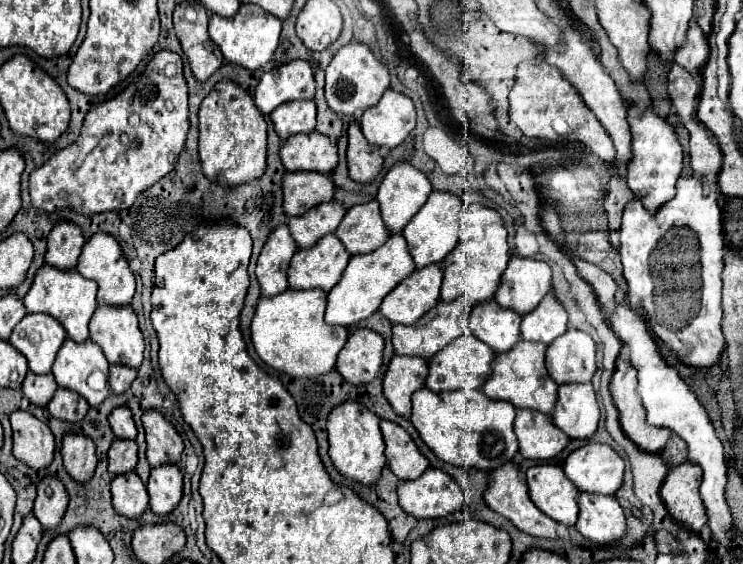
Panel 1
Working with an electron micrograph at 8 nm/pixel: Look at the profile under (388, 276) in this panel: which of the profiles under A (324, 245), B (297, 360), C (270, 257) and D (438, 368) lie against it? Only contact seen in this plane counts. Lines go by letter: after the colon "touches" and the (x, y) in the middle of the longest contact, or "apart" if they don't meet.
A: touches (341, 275)
B: touches (330, 323)
C: apart
D: apart

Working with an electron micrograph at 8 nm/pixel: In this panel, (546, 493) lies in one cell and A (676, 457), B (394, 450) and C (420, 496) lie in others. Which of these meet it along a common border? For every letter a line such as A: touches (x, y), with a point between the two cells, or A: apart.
A: apart
B: apart
C: apart

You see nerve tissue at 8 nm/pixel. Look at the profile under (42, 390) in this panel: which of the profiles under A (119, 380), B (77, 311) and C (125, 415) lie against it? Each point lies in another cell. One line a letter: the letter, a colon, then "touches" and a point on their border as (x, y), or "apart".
A: apart
B: apart
C: apart

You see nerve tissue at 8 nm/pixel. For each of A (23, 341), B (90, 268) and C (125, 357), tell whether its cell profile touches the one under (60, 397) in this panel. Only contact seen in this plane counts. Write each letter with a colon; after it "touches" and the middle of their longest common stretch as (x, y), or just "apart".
A: apart
B: apart
C: apart

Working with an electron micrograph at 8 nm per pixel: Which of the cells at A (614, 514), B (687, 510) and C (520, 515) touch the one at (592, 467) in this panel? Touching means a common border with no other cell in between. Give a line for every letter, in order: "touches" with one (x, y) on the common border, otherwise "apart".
A: touches (598, 494)
B: apart
C: apart

